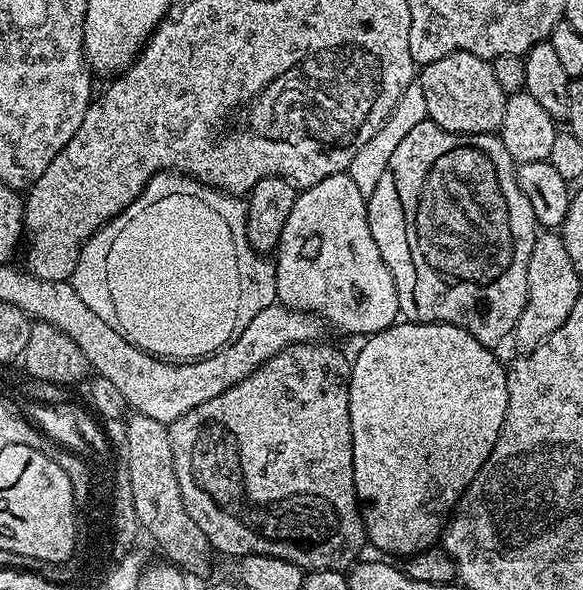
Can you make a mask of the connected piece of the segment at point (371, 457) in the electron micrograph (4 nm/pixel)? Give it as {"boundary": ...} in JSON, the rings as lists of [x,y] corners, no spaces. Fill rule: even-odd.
{"boundary":[[[396,322],[391,327],[374,332],[362,341],[359,353],[351,360],[351,381],[349,382],[349,422],[353,430],[353,482],[359,506],[363,514],[363,524],[367,528],[367,539],[376,544],[383,552],[392,552],[395,556],[406,558],[436,547],[442,537],[445,521],[454,512],[463,491],[473,482],[477,470],[485,466],[485,458],[493,450],[501,434],[507,409],[507,368],[473,334],[461,330],[452,324],[416,324],[414,322]]]}

